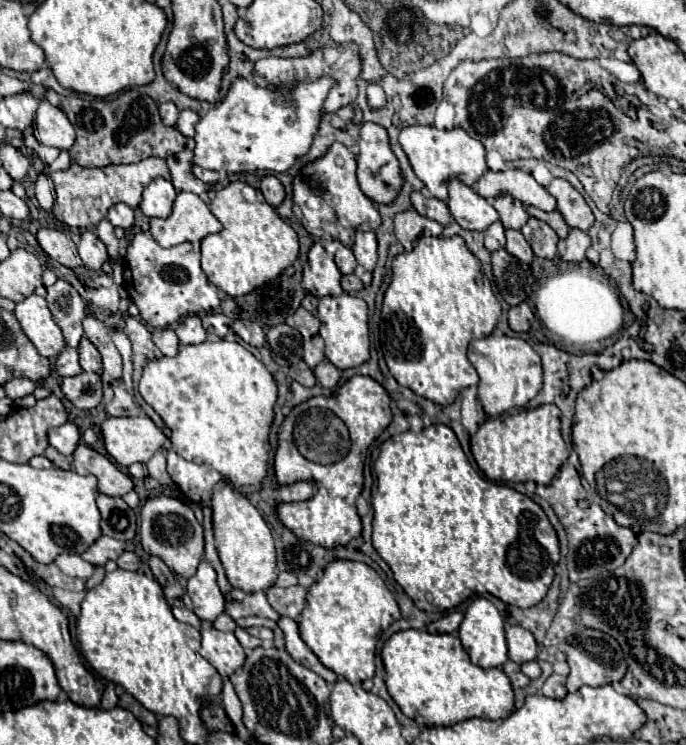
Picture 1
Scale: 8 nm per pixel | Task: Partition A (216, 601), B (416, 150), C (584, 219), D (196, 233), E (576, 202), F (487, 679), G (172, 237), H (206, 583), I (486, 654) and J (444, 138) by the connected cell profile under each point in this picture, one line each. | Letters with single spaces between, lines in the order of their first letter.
A H
B J
C E
D G
F
I

